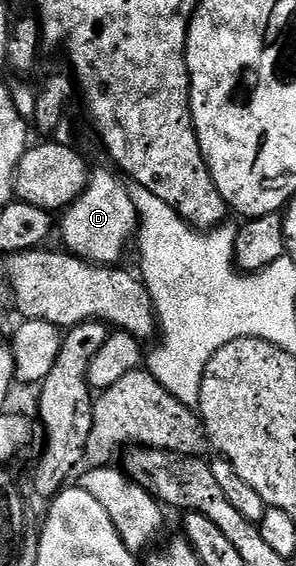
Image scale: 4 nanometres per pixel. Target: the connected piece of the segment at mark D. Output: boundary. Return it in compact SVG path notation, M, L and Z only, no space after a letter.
M94 168L90 172L86 189L77 201L64 210L61 218L65 218L59 221L59 233L61 229L61 237L65 240L64 248L73 256L91 261L94 265L116 266L120 262L117 260L124 255L129 240L132 237L134 240L139 222L135 203L131 203L129 185L112 168L109 169Z

